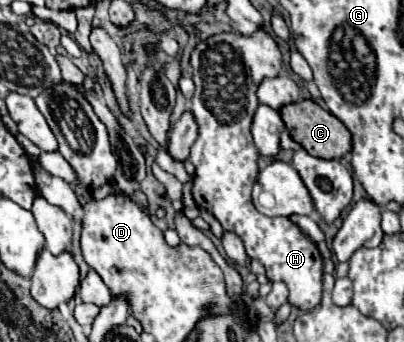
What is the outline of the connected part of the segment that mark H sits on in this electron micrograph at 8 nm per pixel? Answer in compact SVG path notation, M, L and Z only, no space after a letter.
M260 29L258 33L250 37L242 37L240 33L220 33L212 35L206 41L200 41L190 57L192 65L192 81L196 85L192 99L188 101L188 111L194 115L194 121L198 125L198 139L192 145L190 161L196 167L194 183L192 183L192 197L198 207L204 207L208 213L212 213L224 231L236 233L250 259L258 259L266 267L266 277L270 281L282 281L286 283L290 295L288 303L292 307L298 307L300 311L310 311L320 303L322 297L322 255L316 247L316 243L306 237L298 225L294 225L288 217L266 217L256 211L252 205L252 187L258 179L258 149L252 141L250 125L252 117L256 113L258 97L256 89L266 77L278 77L282 71L282 55L276 45L276 41Z

